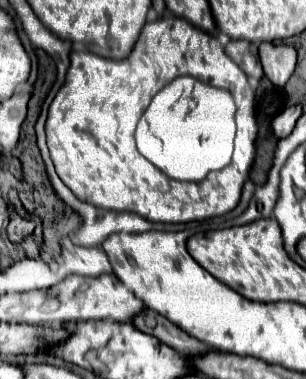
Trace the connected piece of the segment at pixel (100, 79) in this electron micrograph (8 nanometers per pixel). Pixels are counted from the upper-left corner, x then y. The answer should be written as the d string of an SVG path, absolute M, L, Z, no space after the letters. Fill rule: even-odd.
M166 16L156 22L148 22L142 28L142 34L132 54L124 60L110 60L92 52L72 52L70 60L72 64L66 74L66 84L60 88L58 96L54 98L48 110L46 136L48 136L50 158L56 166L58 176L80 200L98 208L136 212L146 220L172 222L172 224L222 216L238 206L244 182L256 158L256 146L254 146L258 136L256 94L252 85L249 84L248 76L242 72L242 68L226 56L224 46L220 44L216 34L206 34L204 30L186 22L184 18ZM178 76L194 76L202 82L210 82L216 88L224 88L234 96L238 106L238 112L236 112L238 132L236 132L236 148L234 148L232 164L222 172L212 172L212 176L208 176L208 180L202 180L200 184L168 178L162 170L158 170L152 162L148 162L138 152L134 142L136 124L144 114L144 110L148 108L148 104L152 102L152 96L156 96L156 92L160 92L160 88L164 88L166 82L172 82Z

